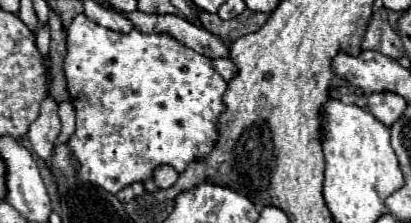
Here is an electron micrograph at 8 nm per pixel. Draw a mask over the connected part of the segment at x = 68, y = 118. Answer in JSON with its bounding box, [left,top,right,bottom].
[55,101,75,145]

